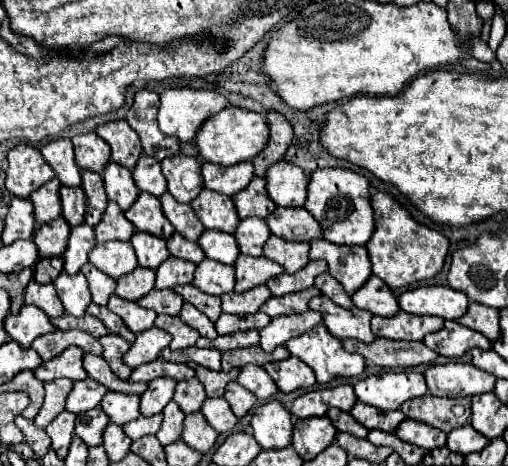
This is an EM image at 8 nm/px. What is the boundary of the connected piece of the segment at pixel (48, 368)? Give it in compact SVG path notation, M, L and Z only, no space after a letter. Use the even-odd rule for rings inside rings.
M76 345L64 349L60 353L60 357L54 357L52 361L44 361L40 367L34 369L34 375L40 381L52 381L52 379L60 379L60 377L68 377L72 381L80 381L86 379L86 369L82 365L82 357L84 351Z

